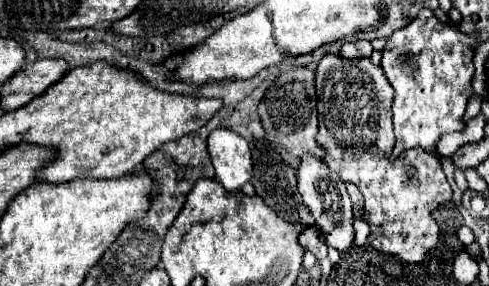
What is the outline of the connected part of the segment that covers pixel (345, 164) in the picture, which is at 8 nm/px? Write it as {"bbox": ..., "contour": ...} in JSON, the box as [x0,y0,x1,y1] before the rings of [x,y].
{"bbox":[316,55,452,263],"contour":[[[324,55],[324,59],[318,63],[316,67],[316,95],[318,95],[318,117],[320,117],[320,129],[318,129],[318,145],[324,147],[326,155],[324,155],[324,163],[328,169],[332,171],[338,171],[340,173],[340,179],[346,181],[346,183],[354,183],[362,195],[364,195],[364,221],[370,225],[372,233],[370,233],[370,245],[376,249],[376,251],[382,251],[382,253],[390,253],[390,255],[396,255],[408,263],[422,263],[424,257],[435,249],[440,235],[440,229],[436,225],[436,221],[432,219],[432,211],[438,207],[438,205],[446,203],[452,199],[452,189],[446,181],[446,175],[442,171],[442,165],[440,165],[440,159],[434,155],[434,153],[428,153],[428,165],[398,165],[394,161],[390,161],[390,153],[392,153],[392,113],[390,113],[390,105],[394,101],[394,89],[392,85],[388,83],[384,71],[380,65],[374,65],[370,59],[344,59],[340,55]]]}

